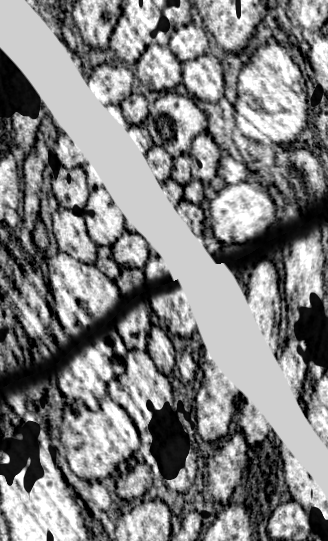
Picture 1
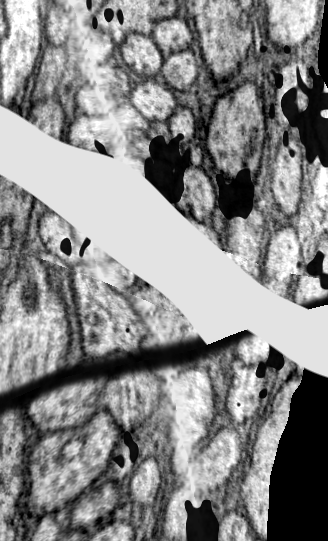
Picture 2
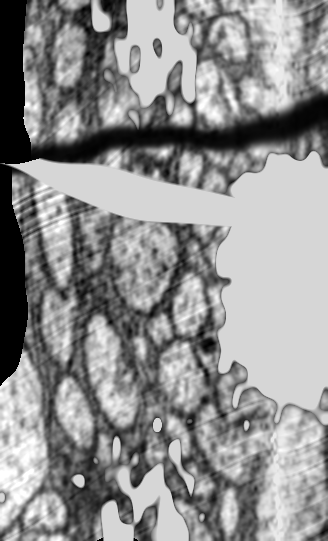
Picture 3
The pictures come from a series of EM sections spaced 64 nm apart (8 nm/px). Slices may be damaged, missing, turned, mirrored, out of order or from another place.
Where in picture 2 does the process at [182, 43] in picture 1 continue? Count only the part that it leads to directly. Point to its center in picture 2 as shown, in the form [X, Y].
[173, 35]

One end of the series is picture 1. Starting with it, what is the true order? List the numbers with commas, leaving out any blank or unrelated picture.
1, 3, 2

